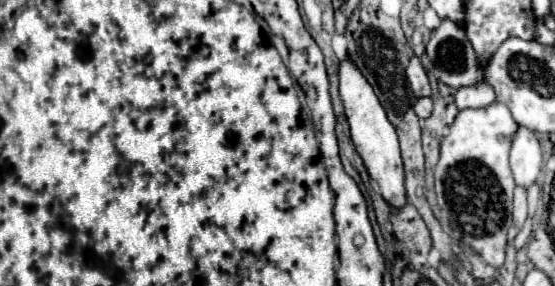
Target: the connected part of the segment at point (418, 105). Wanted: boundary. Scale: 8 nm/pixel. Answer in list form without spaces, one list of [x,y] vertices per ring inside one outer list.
[[[419,98],[419,100],[415,102],[413,110],[415,110],[415,114],[417,114],[419,118],[429,118],[429,114],[431,114],[431,110],[433,110],[433,100],[431,100],[431,98]]]

